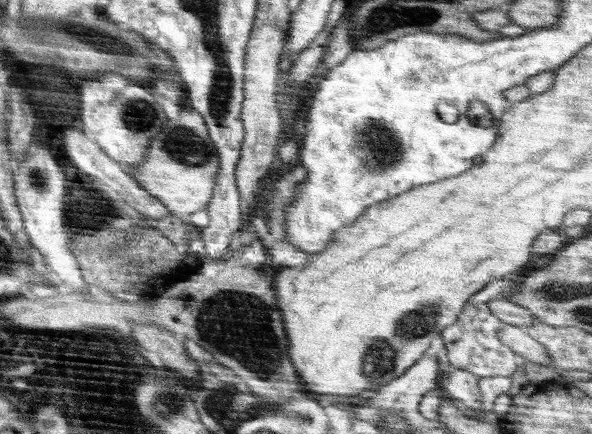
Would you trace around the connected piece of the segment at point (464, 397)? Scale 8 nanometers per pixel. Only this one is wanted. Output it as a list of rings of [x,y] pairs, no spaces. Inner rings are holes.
[[[454,368],[447,373],[441,373],[437,385],[445,393],[449,393],[449,397],[458,399],[461,405],[476,409],[482,405],[479,380],[480,377],[470,371]]]

